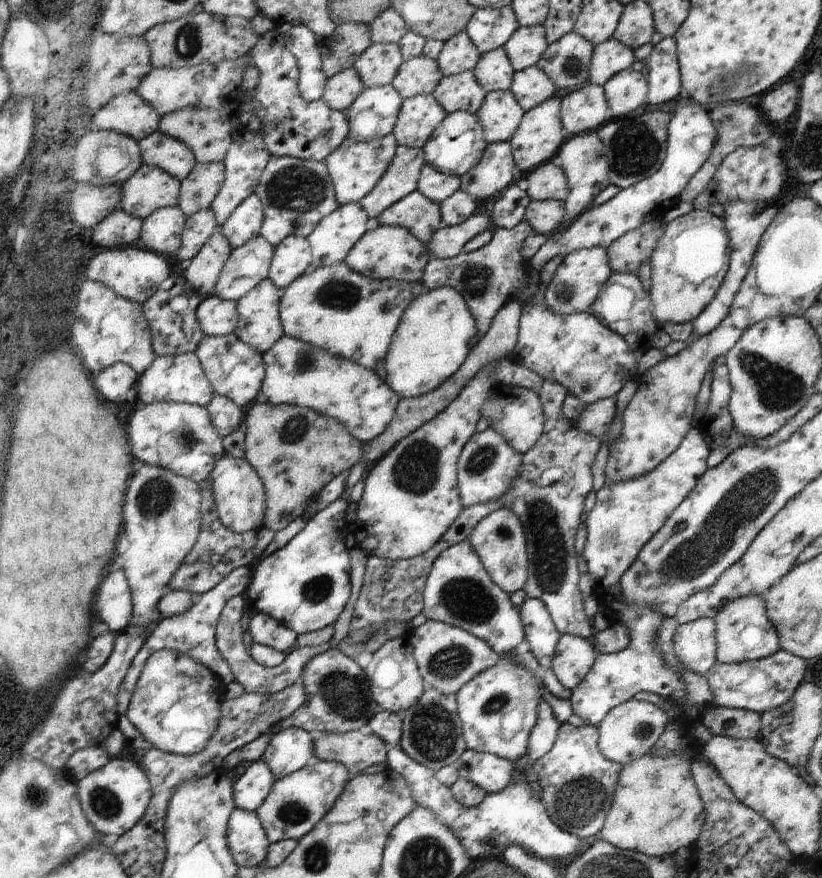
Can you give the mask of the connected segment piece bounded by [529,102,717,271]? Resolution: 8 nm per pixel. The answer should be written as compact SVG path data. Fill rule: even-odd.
M694 102L674 110L667 131L667 155L660 170L651 177L622 189L609 201L590 207L579 214L568 228L550 234L548 240L530 258L530 269L541 271L553 258L564 258L580 249L608 248L620 235L634 230L646 219L656 218L658 212L666 212L679 202L680 191L684 190L689 178L698 172L701 164L708 158L717 132L710 120L709 110Z

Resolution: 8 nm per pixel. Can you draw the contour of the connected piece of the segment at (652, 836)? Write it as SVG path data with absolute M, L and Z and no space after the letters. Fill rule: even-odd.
M684 753L644 755L622 767L613 790L611 809L607 812L599 835L619 849L638 851L651 857L673 854L678 848L693 845L704 824L704 803L691 773L692 759Z

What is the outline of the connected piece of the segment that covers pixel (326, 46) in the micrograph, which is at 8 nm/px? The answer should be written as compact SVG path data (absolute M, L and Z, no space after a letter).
M366 23L339 24L331 36L321 42L323 73L329 79L344 69L354 66L354 61L372 44L370 27Z

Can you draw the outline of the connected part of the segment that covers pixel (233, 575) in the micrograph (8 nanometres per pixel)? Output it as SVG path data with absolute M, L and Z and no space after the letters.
M252 567L235 568L226 578L223 578L212 588L212 590L195 597L193 605L187 611L171 617L160 618L156 624L152 626L146 636L144 644L132 659L130 668L127 670L122 684L120 684L116 707L118 716L127 714L131 696L135 692L137 680L148 658L150 658L150 655L154 654L154 652L162 649L177 650L196 659L204 666L207 666L225 685L235 680L228 663L222 658L220 651L216 648L215 630L226 601L233 596L243 595L243 592L247 589L248 583L251 582L252 575Z

